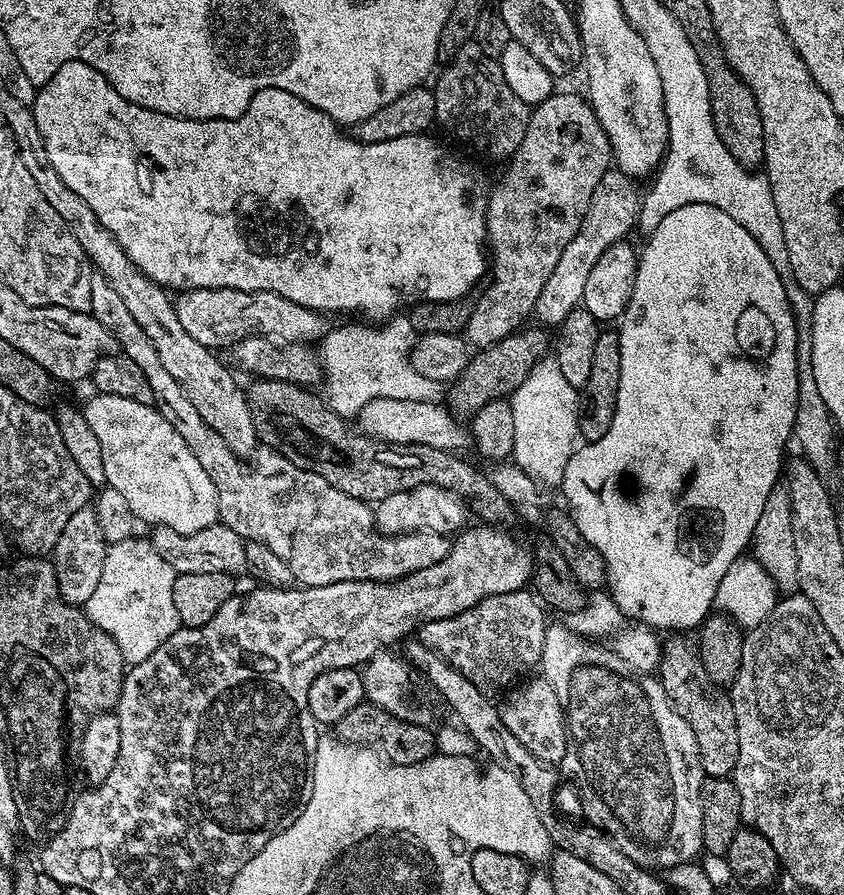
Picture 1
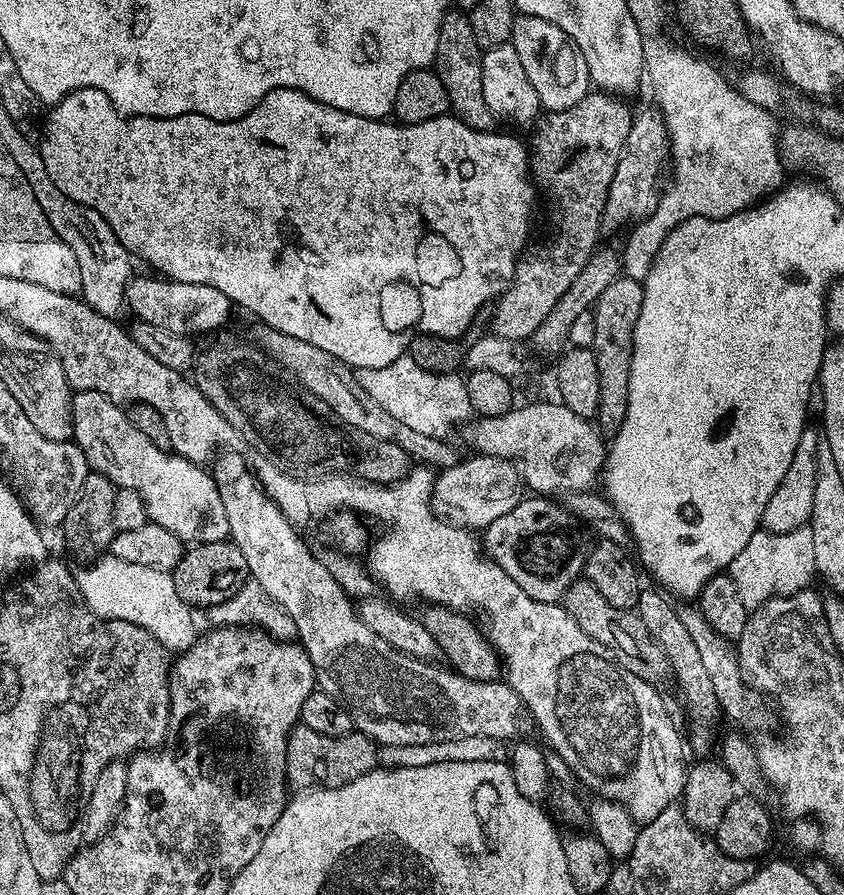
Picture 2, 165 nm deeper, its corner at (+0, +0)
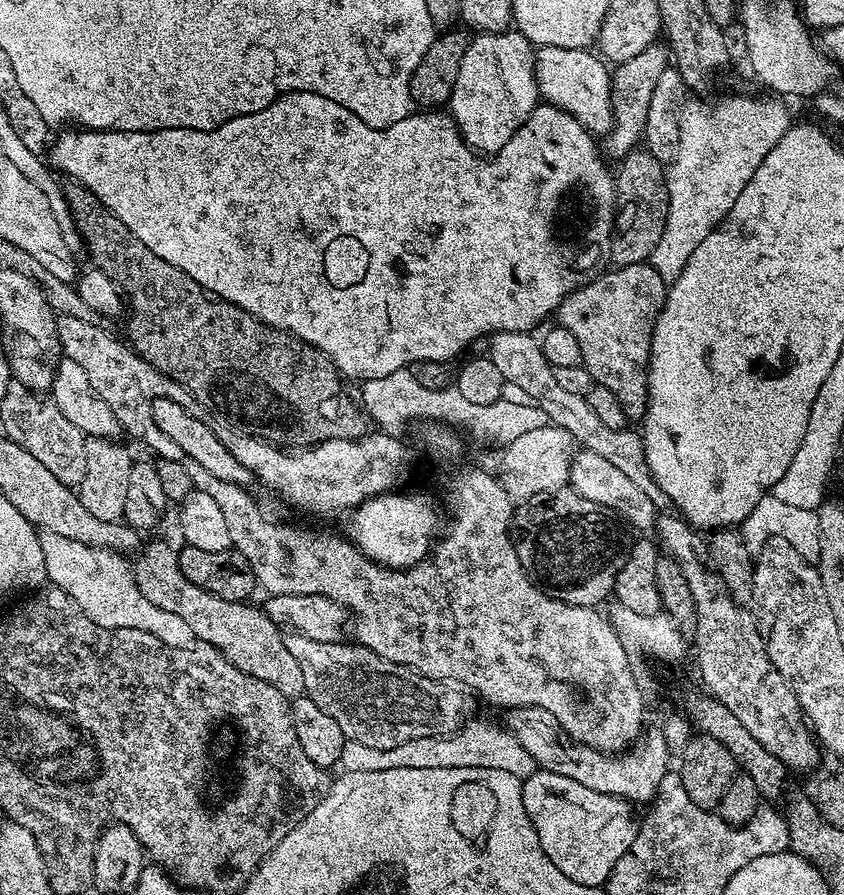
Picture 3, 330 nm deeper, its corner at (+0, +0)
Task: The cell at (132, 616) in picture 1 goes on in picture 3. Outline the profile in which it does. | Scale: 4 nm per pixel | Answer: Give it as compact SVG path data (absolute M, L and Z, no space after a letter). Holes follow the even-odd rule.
M40 532L42 558L46 558L46 574L53 585L62 590L80 609L98 626L107 628L133 628L146 630L158 637L162 643L175 648L182 648L193 643L194 637L190 626L178 618L178 614L170 614L170 610L158 610L154 602L142 598L142 590L136 585L136 573L133 565L128 564L123 555L110 552L105 548L86 546L82 542L74 542L74 538L62 538L60 534Z

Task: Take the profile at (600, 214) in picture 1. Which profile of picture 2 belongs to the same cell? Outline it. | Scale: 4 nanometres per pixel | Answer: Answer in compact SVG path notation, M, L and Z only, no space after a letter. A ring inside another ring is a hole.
M649 106L641 112L637 111L632 118L632 129L626 138L626 146L618 158L618 170L614 170L614 182L610 182L610 194L604 207L602 221L605 233L616 232L623 224L631 225L643 220L658 206L662 195L660 175L663 172L665 175L669 156L668 127L664 125L664 115L660 113L660 109Z

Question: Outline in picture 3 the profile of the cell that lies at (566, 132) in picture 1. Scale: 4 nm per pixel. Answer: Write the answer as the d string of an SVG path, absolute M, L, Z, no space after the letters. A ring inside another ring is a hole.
M657 42L646 46L642 54L634 54L634 58L623 60L611 69L612 131L603 137L602 144L613 161L623 161L624 157L641 143L646 118L650 114L650 97L654 94L654 82L658 82L662 70L669 66L669 49L663 43Z

